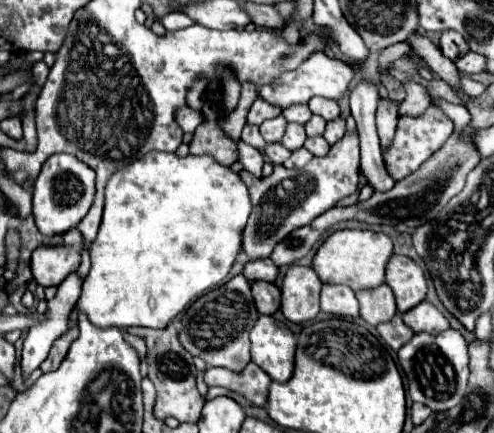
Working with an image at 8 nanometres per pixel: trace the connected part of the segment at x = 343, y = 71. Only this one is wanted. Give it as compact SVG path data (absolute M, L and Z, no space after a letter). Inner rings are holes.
M314 53L296 71L284 73L272 85L264 85L260 95L268 103L280 105L282 109L286 109L290 105L298 105L298 103L308 103L308 99L314 97L314 95L320 95L320 97L326 97L326 99L340 99L350 89L350 83L354 79L358 79L358 75L360 75L358 65L352 65L352 63L346 63L346 61L340 61L340 59L330 59L326 53Z

